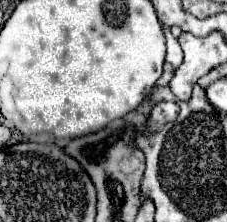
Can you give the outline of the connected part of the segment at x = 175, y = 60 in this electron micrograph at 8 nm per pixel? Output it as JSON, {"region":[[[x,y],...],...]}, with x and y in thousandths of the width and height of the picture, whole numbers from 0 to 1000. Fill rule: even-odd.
{"region":[[[722,122],[722,158],[731,158],[731,212],[740,212],[740,239],[731,239],[731,275],[758,293],[758,302],[784,302],[802,284],[802,221],[784,203],[784,185],[758,167],[749,131]]]}

